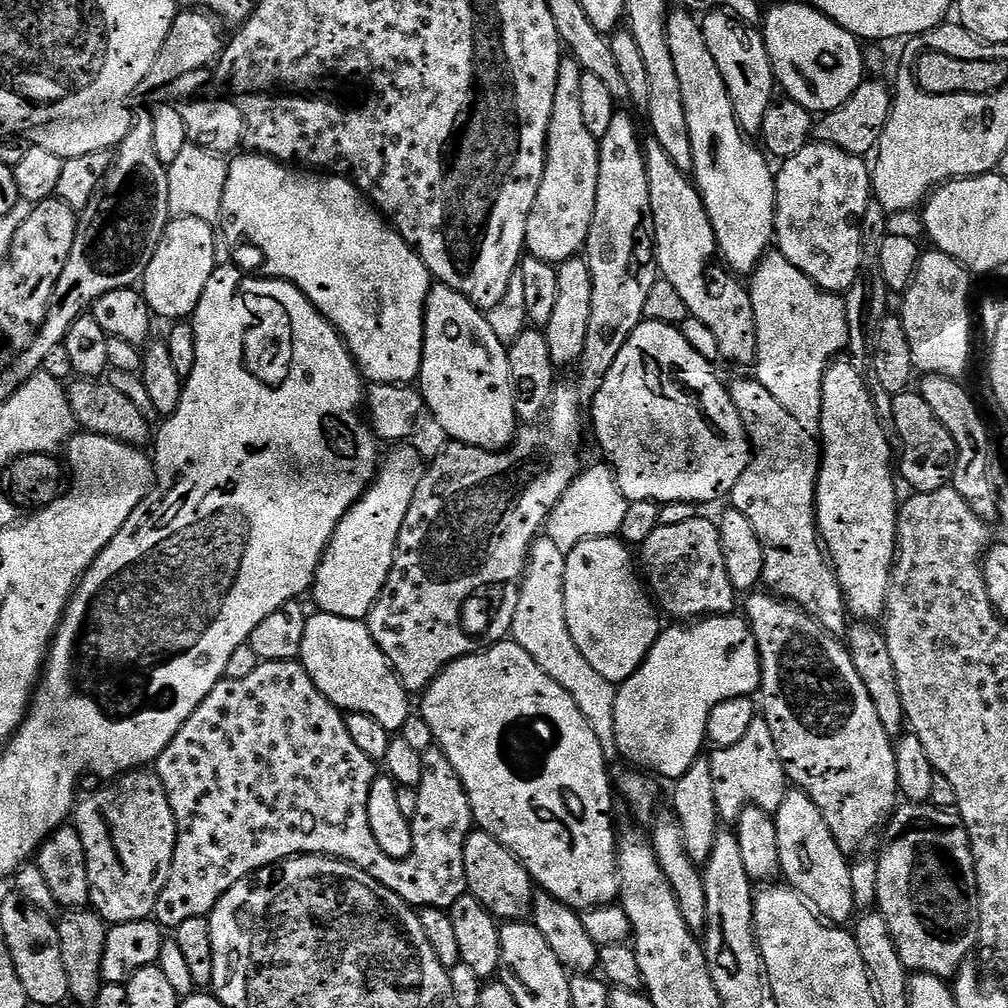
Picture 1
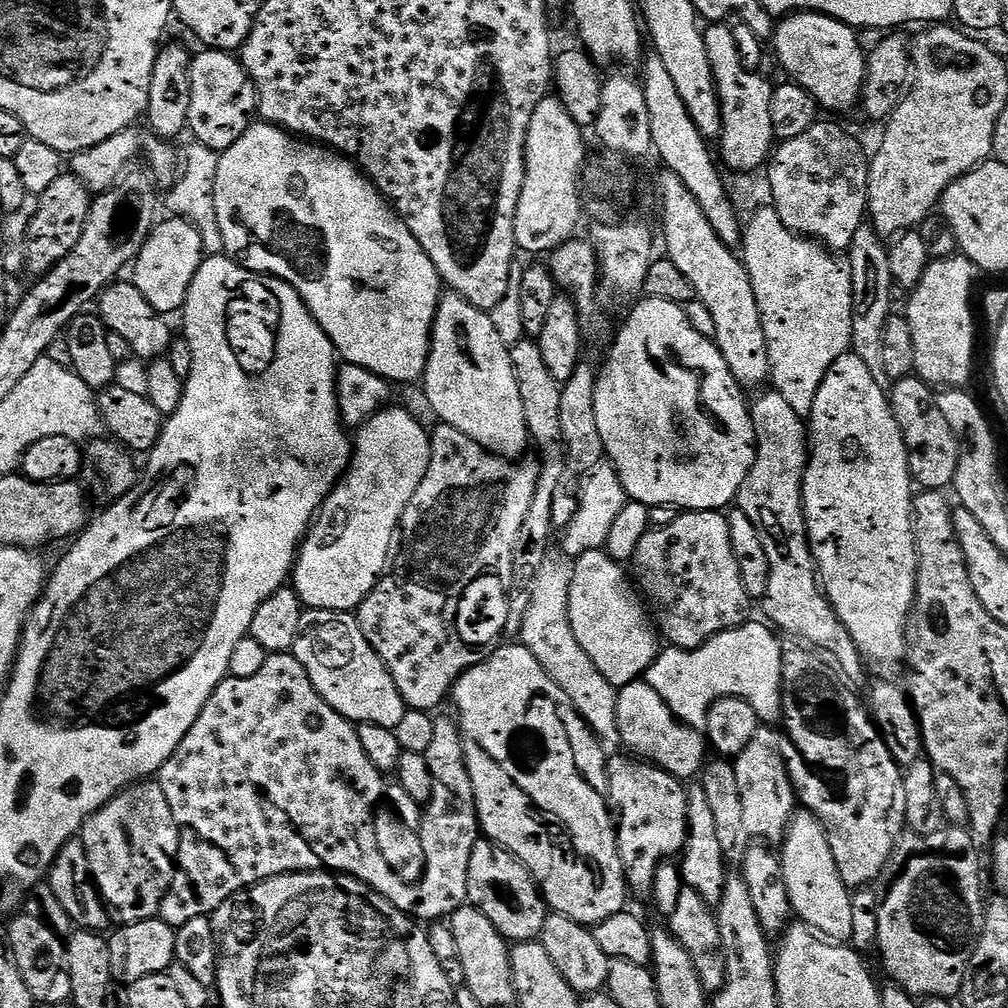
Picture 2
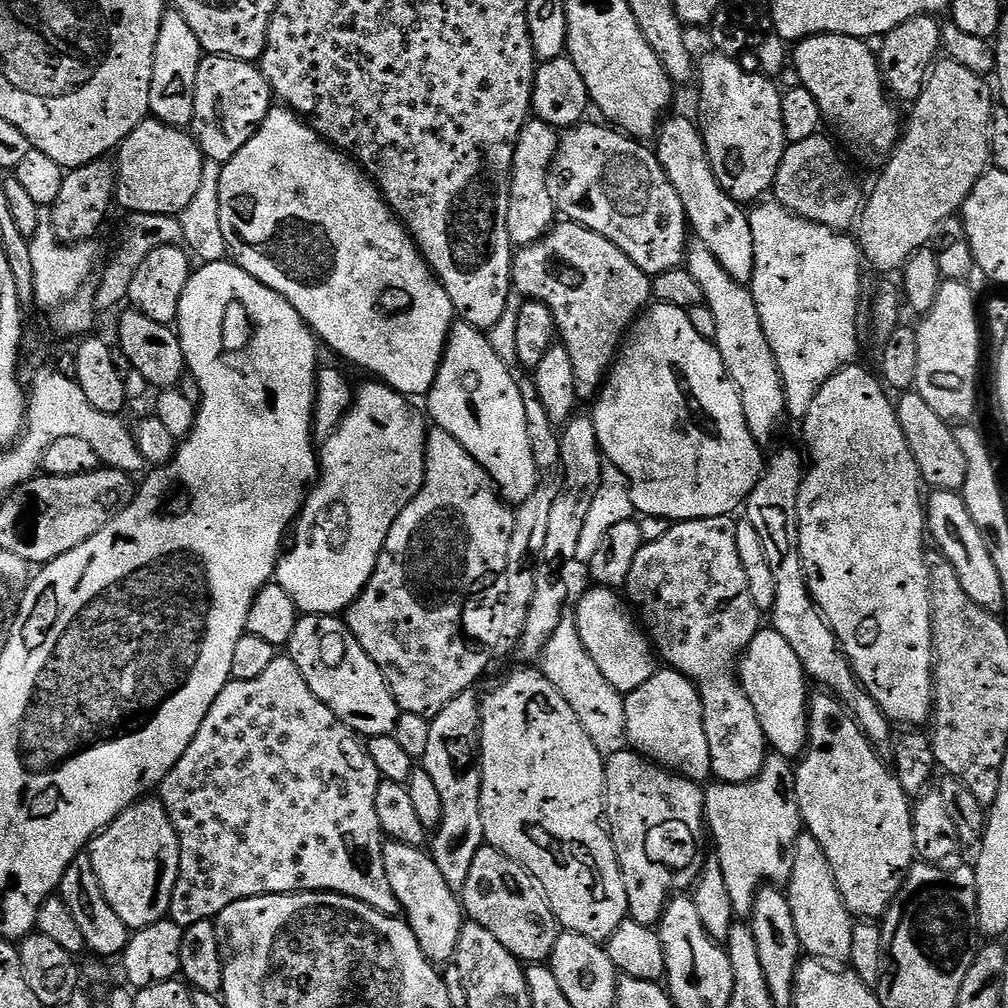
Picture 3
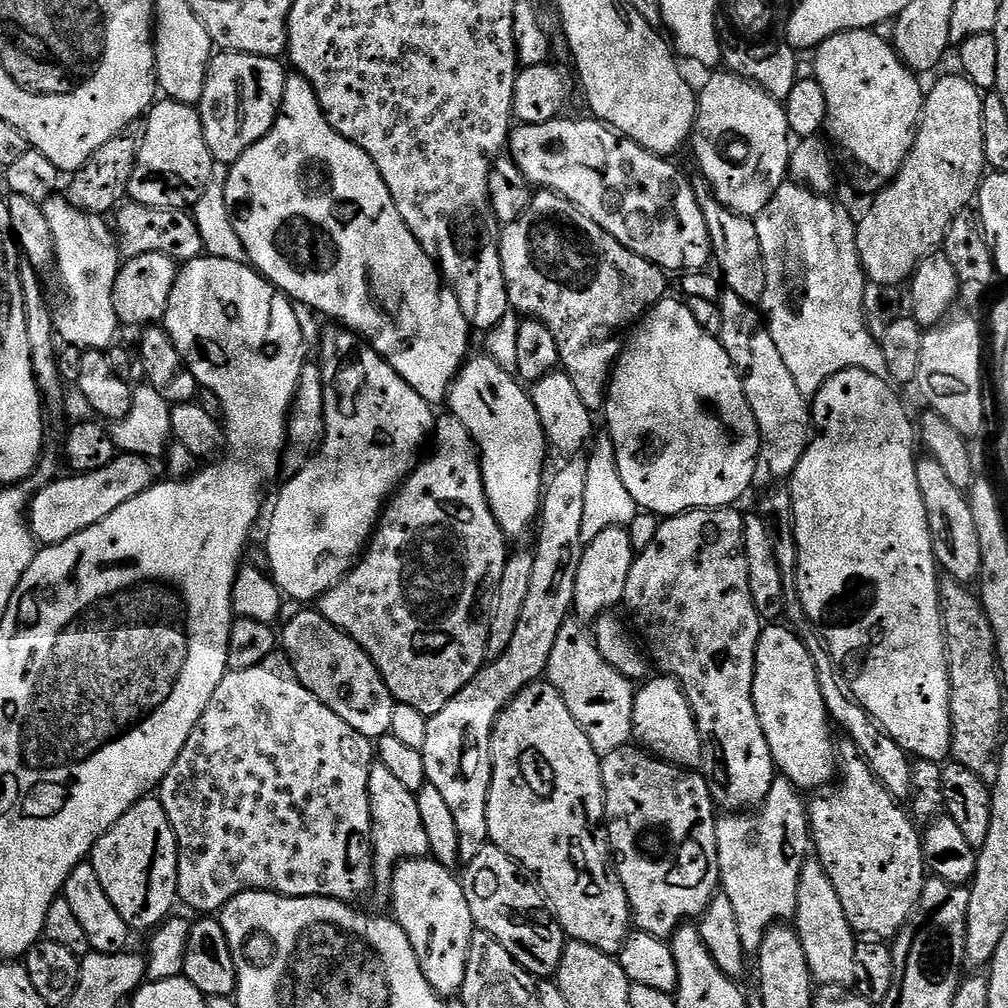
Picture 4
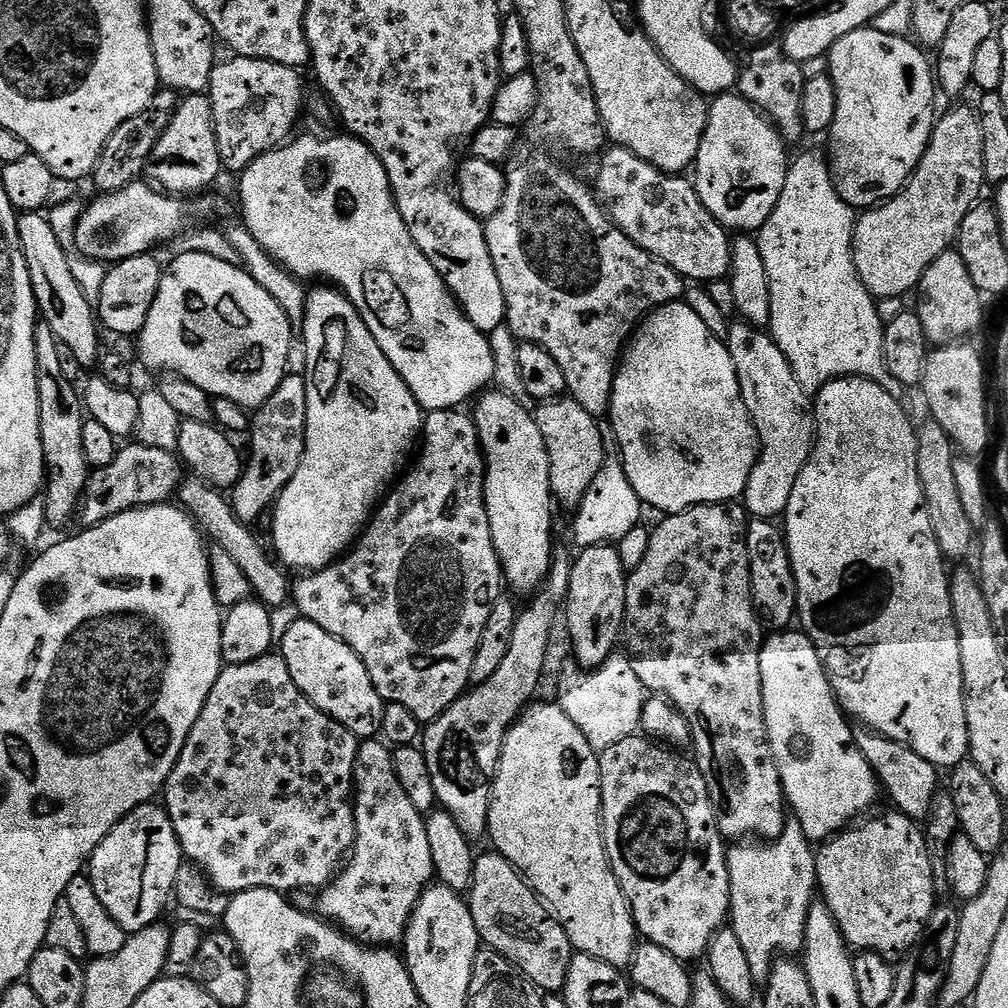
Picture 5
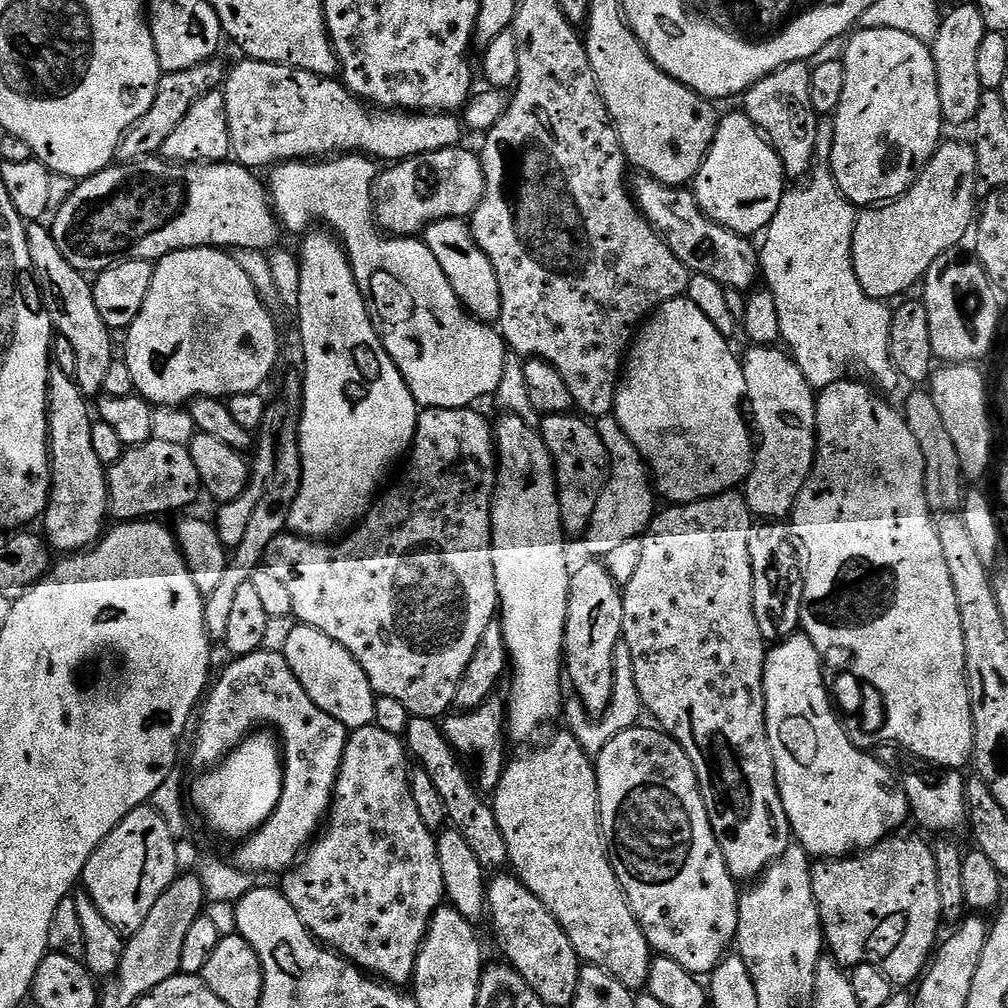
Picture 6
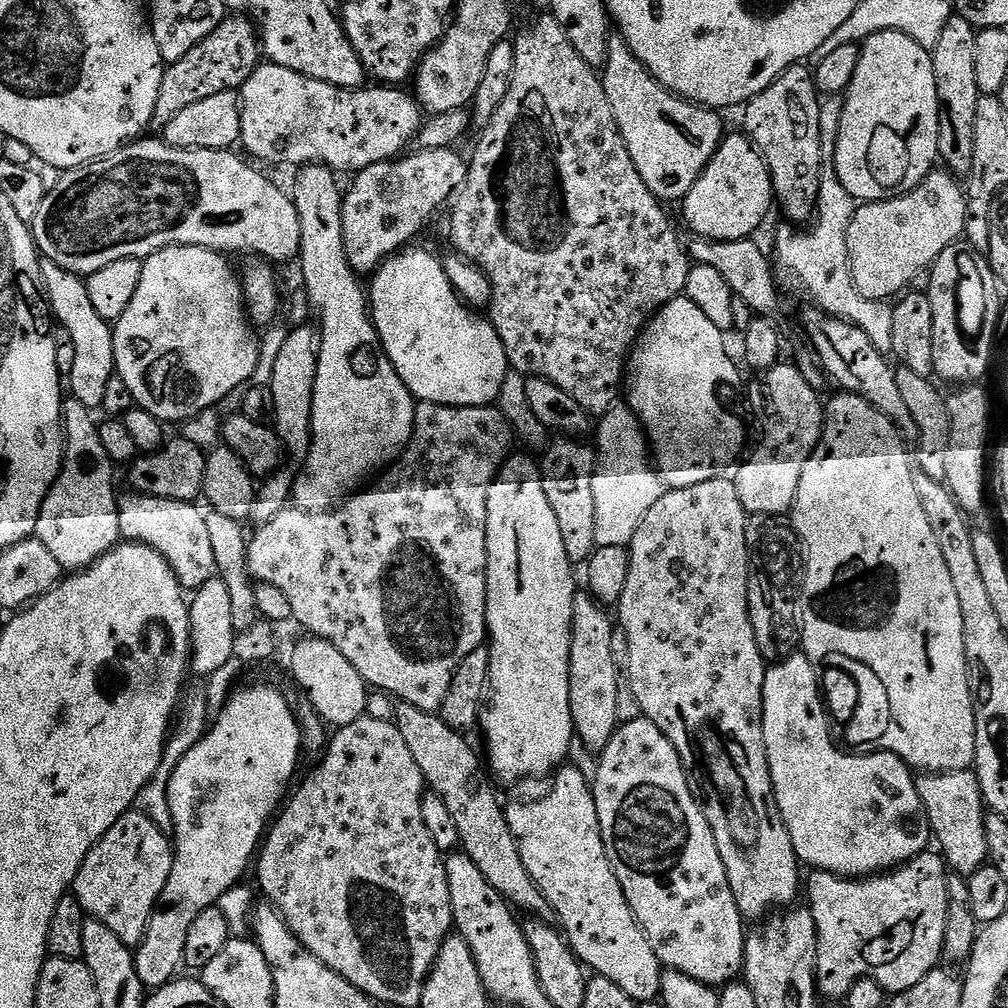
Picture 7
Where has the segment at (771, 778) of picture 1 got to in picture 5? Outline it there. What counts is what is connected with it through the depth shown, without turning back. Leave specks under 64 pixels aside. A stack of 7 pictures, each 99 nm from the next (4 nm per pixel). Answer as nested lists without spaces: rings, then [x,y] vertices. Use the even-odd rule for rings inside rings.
[[[792,818],[777,840],[736,842],[727,853],[730,926],[738,934],[746,962],[750,962],[750,974],[754,974],[756,981],[764,982],[777,957],[803,953],[806,918],[818,892],[814,844]]]

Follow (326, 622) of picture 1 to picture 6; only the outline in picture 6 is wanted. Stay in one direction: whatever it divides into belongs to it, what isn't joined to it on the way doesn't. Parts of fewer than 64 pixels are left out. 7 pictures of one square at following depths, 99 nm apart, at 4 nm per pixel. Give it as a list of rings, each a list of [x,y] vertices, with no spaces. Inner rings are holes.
[[[297,623],[296,628],[288,632],[282,651],[286,662],[290,662],[290,670],[294,670],[294,678],[302,684],[302,690],[310,696],[314,706],[342,724],[344,728],[355,730],[366,728],[375,718],[375,702],[377,695],[373,692],[362,666],[334,638],[326,638],[322,630],[314,630],[314,626]]]

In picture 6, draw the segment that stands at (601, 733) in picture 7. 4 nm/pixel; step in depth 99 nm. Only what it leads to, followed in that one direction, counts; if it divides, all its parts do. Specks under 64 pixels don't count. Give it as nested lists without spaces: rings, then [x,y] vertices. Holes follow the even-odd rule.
[[[585,559],[585,564],[575,565],[574,571],[568,578],[568,605],[566,606],[566,630],[564,631],[564,662],[563,667],[566,669],[566,680],[572,683],[572,688],[576,691],[576,696],[580,699],[579,707],[583,709],[589,717],[599,718],[603,716],[604,711],[610,706],[612,697],[612,686],[614,682],[614,650],[622,643],[622,618],[624,617],[624,593],[621,585],[618,585],[610,578],[610,572],[599,559]]]

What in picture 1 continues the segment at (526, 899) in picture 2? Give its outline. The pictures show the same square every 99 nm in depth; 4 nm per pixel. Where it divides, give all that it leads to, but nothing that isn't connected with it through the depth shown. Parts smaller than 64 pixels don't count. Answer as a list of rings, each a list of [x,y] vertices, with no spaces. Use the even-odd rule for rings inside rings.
[[[473,830],[464,843],[464,865],[468,892],[490,915],[500,922],[524,922],[532,914],[534,881],[532,875],[520,865],[520,860],[510,850],[506,850],[490,834]]]

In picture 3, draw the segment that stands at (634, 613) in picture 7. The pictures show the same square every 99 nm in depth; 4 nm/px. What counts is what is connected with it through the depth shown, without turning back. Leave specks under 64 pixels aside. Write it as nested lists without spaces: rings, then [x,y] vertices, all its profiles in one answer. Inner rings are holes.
[[[715,516],[714,518],[702,518],[701,520],[682,520],[673,523],[670,530],[666,530],[663,538],[658,542],[644,543],[638,550],[638,558],[634,558],[634,566],[630,566],[630,574],[626,585],[626,596],[631,607],[638,613],[643,627],[646,629],[659,659],[664,660],[669,669],[681,672],[683,676],[695,682],[700,689],[700,710],[702,713],[702,740],[706,745],[706,760],[712,763],[712,772],[717,781],[739,782],[753,780],[760,773],[766,757],[770,752],[768,739],[764,736],[762,722],[756,713],[754,702],[746,694],[744,685],[738,679],[738,665],[743,657],[745,648],[756,637],[762,627],[762,613],[758,606],[754,606],[754,598],[750,598],[750,582],[746,578],[746,569],[742,567],[742,558],[738,558],[738,538],[736,537],[736,520],[732,516]]]

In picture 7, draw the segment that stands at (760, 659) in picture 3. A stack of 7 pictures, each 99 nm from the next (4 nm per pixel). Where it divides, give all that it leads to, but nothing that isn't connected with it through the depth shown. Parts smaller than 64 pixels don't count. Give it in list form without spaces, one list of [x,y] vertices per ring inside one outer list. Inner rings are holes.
[[[803,654],[788,656],[785,660],[773,663],[764,674],[764,741],[768,765],[772,775],[772,789],[776,795],[776,805],[780,816],[788,826],[790,842],[796,851],[796,859],[801,865],[817,872],[833,872],[836,876],[845,878],[867,878],[877,874],[891,872],[902,864],[907,864],[916,856],[929,851],[930,841],[933,839],[932,830],[928,827],[928,819],[922,806],[922,798],[918,798],[916,780],[913,769],[909,768],[903,760],[899,760],[892,752],[874,752],[871,754],[849,754],[840,751],[832,741],[830,731],[830,716],[826,711],[826,704],[820,701],[820,684],[816,681],[817,669],[812,667],[808,657]]]

